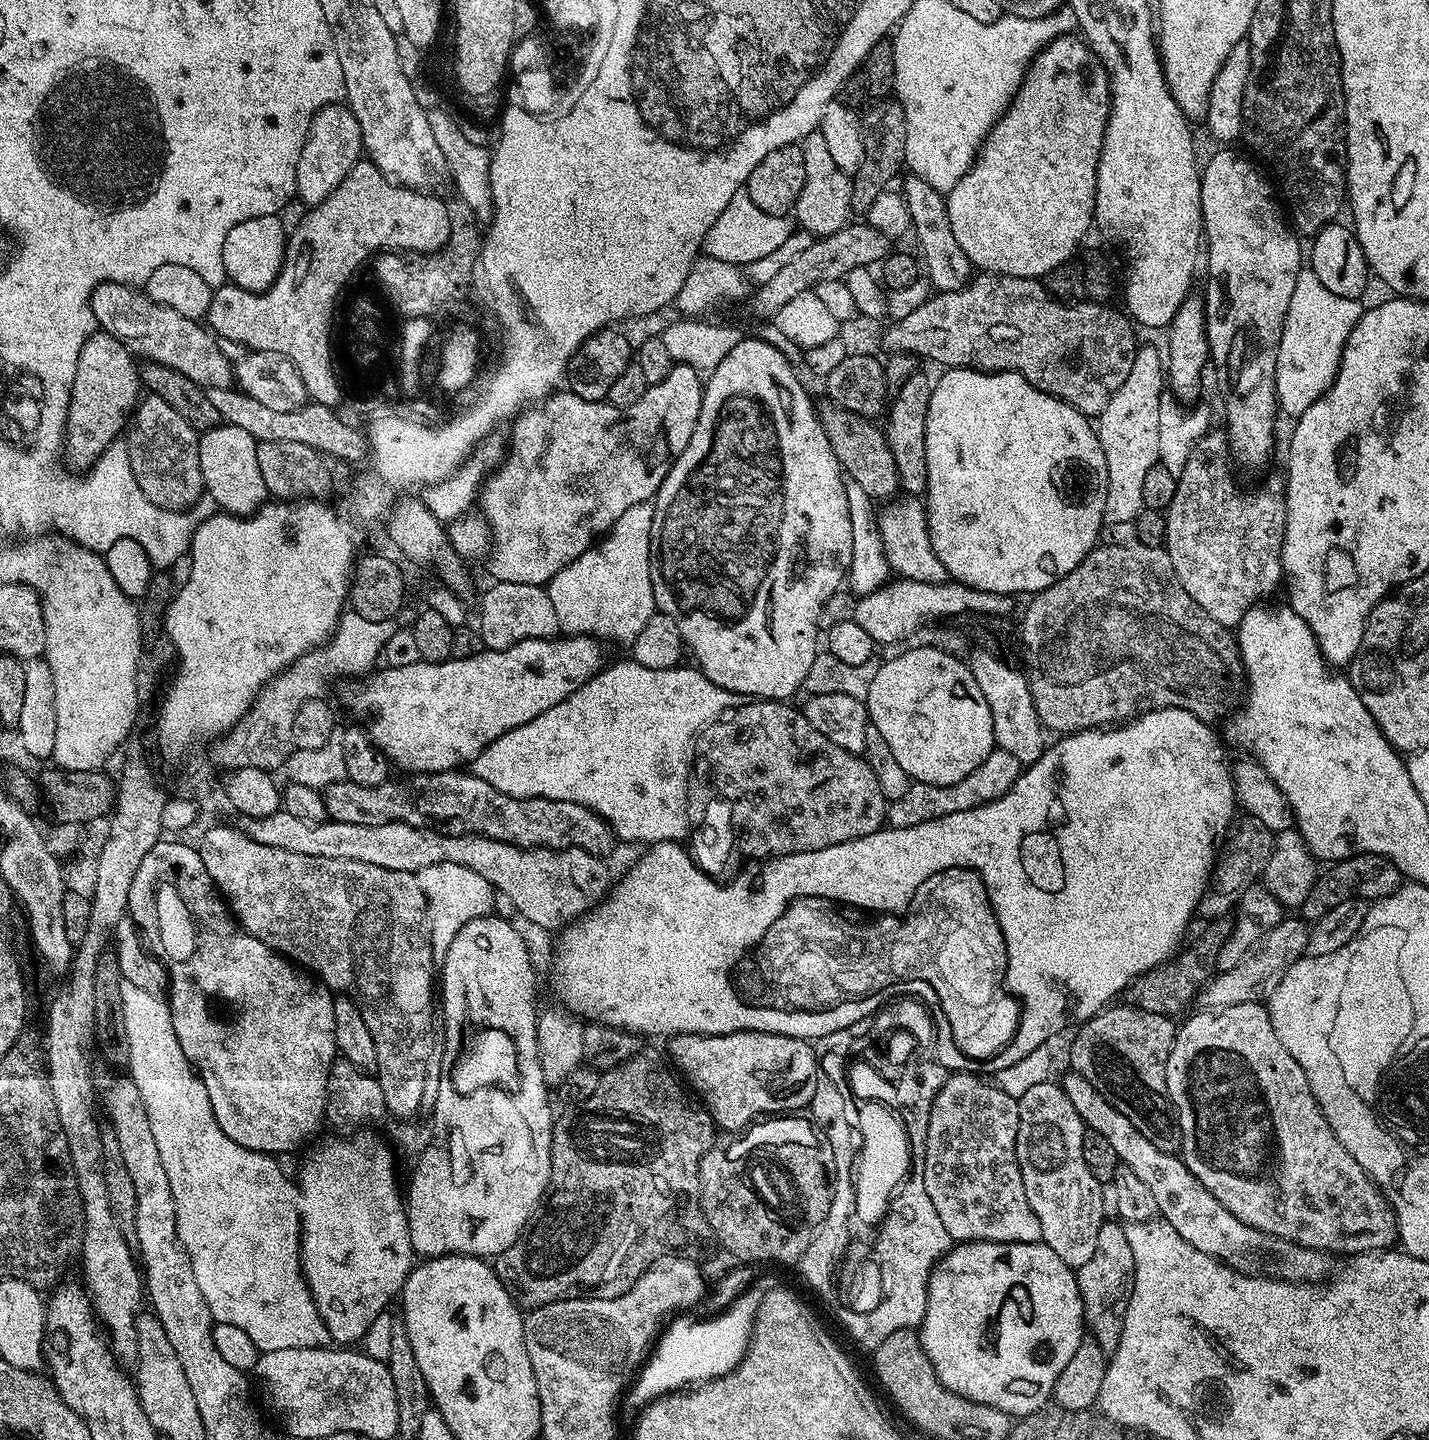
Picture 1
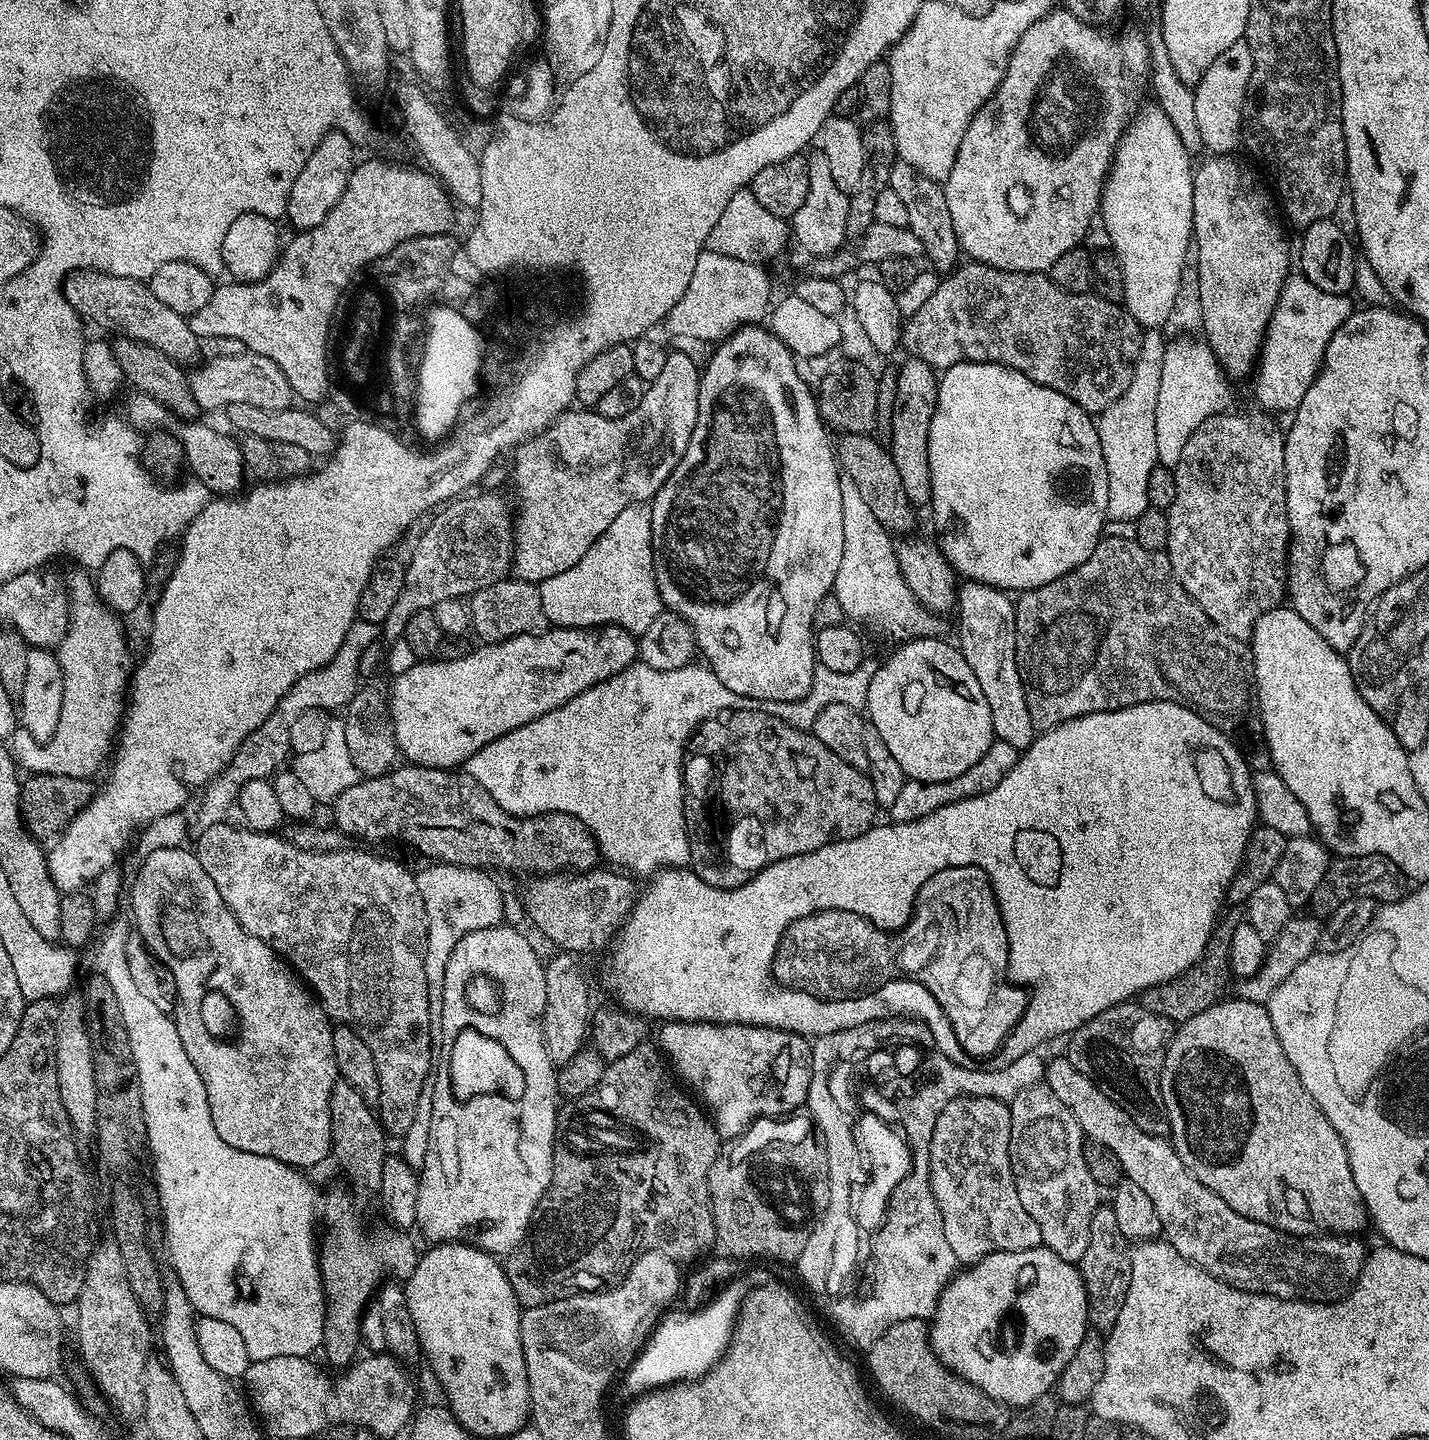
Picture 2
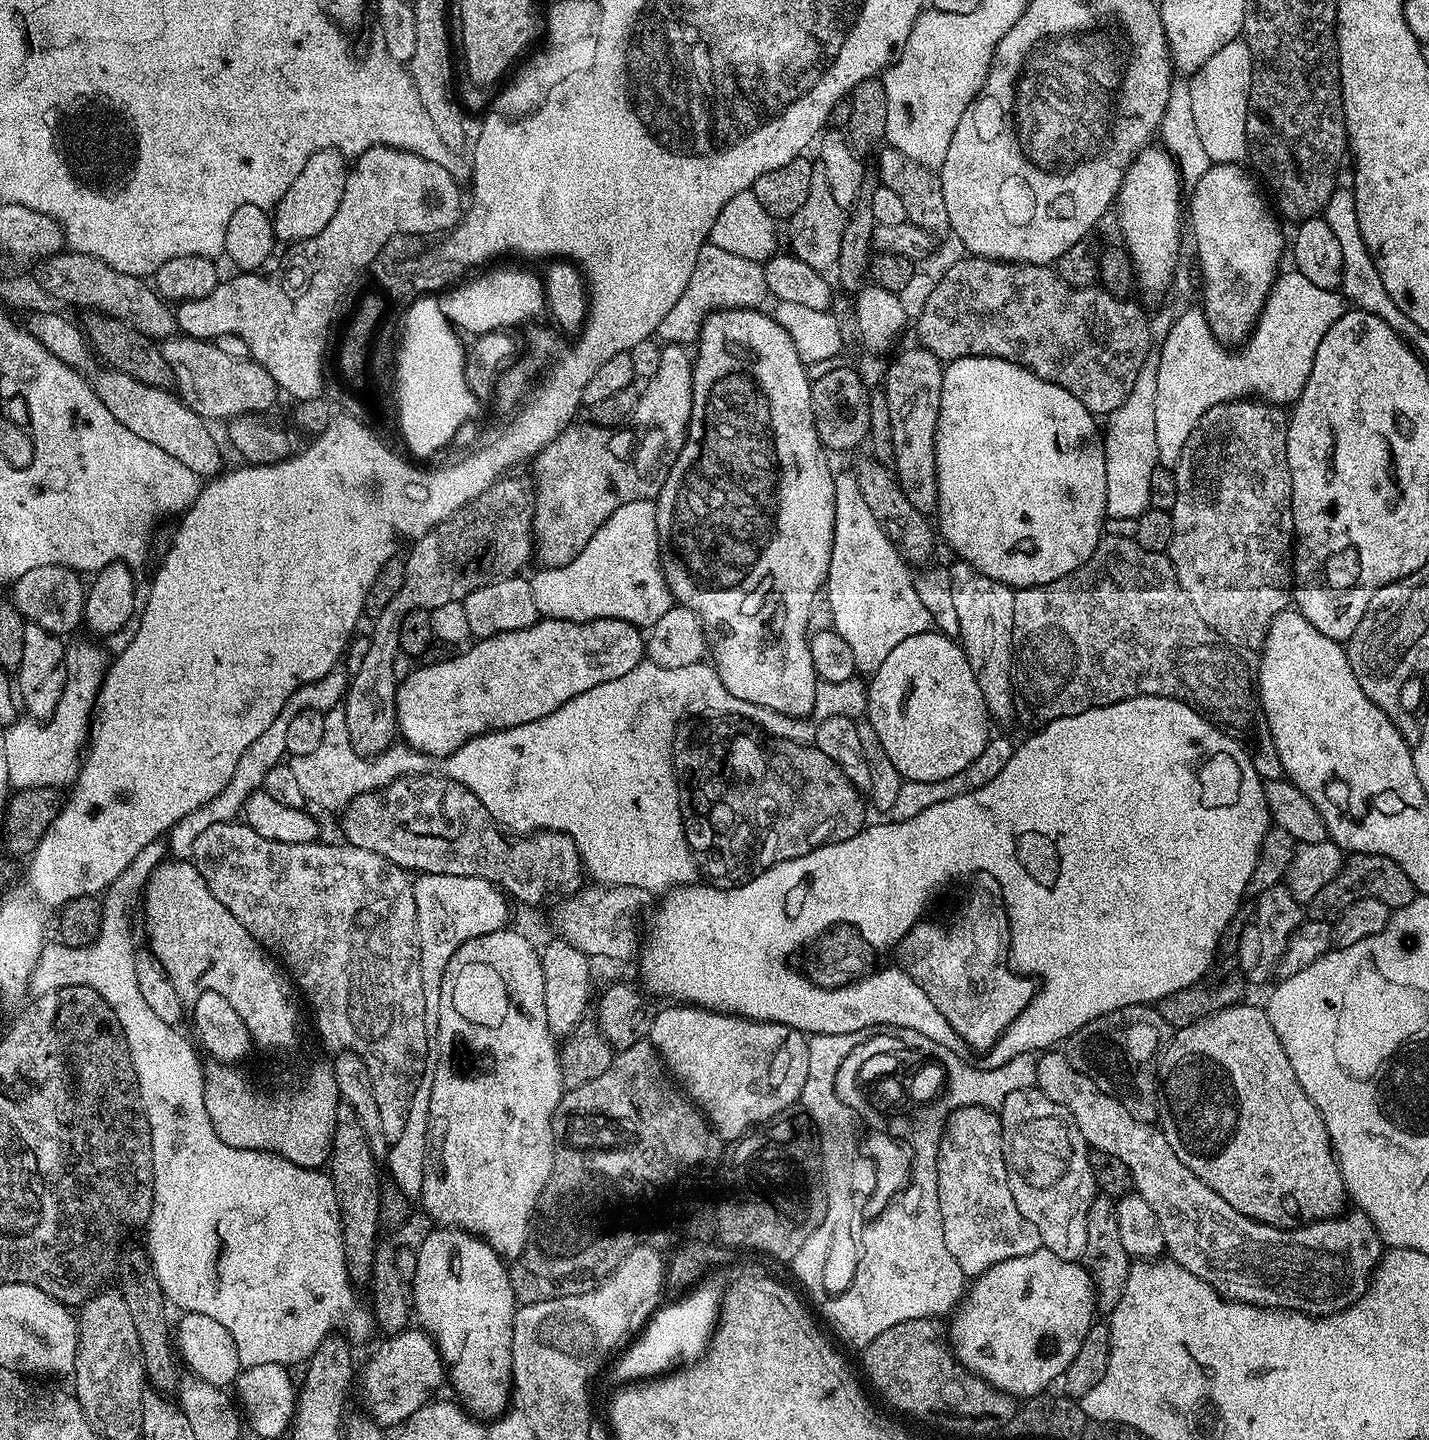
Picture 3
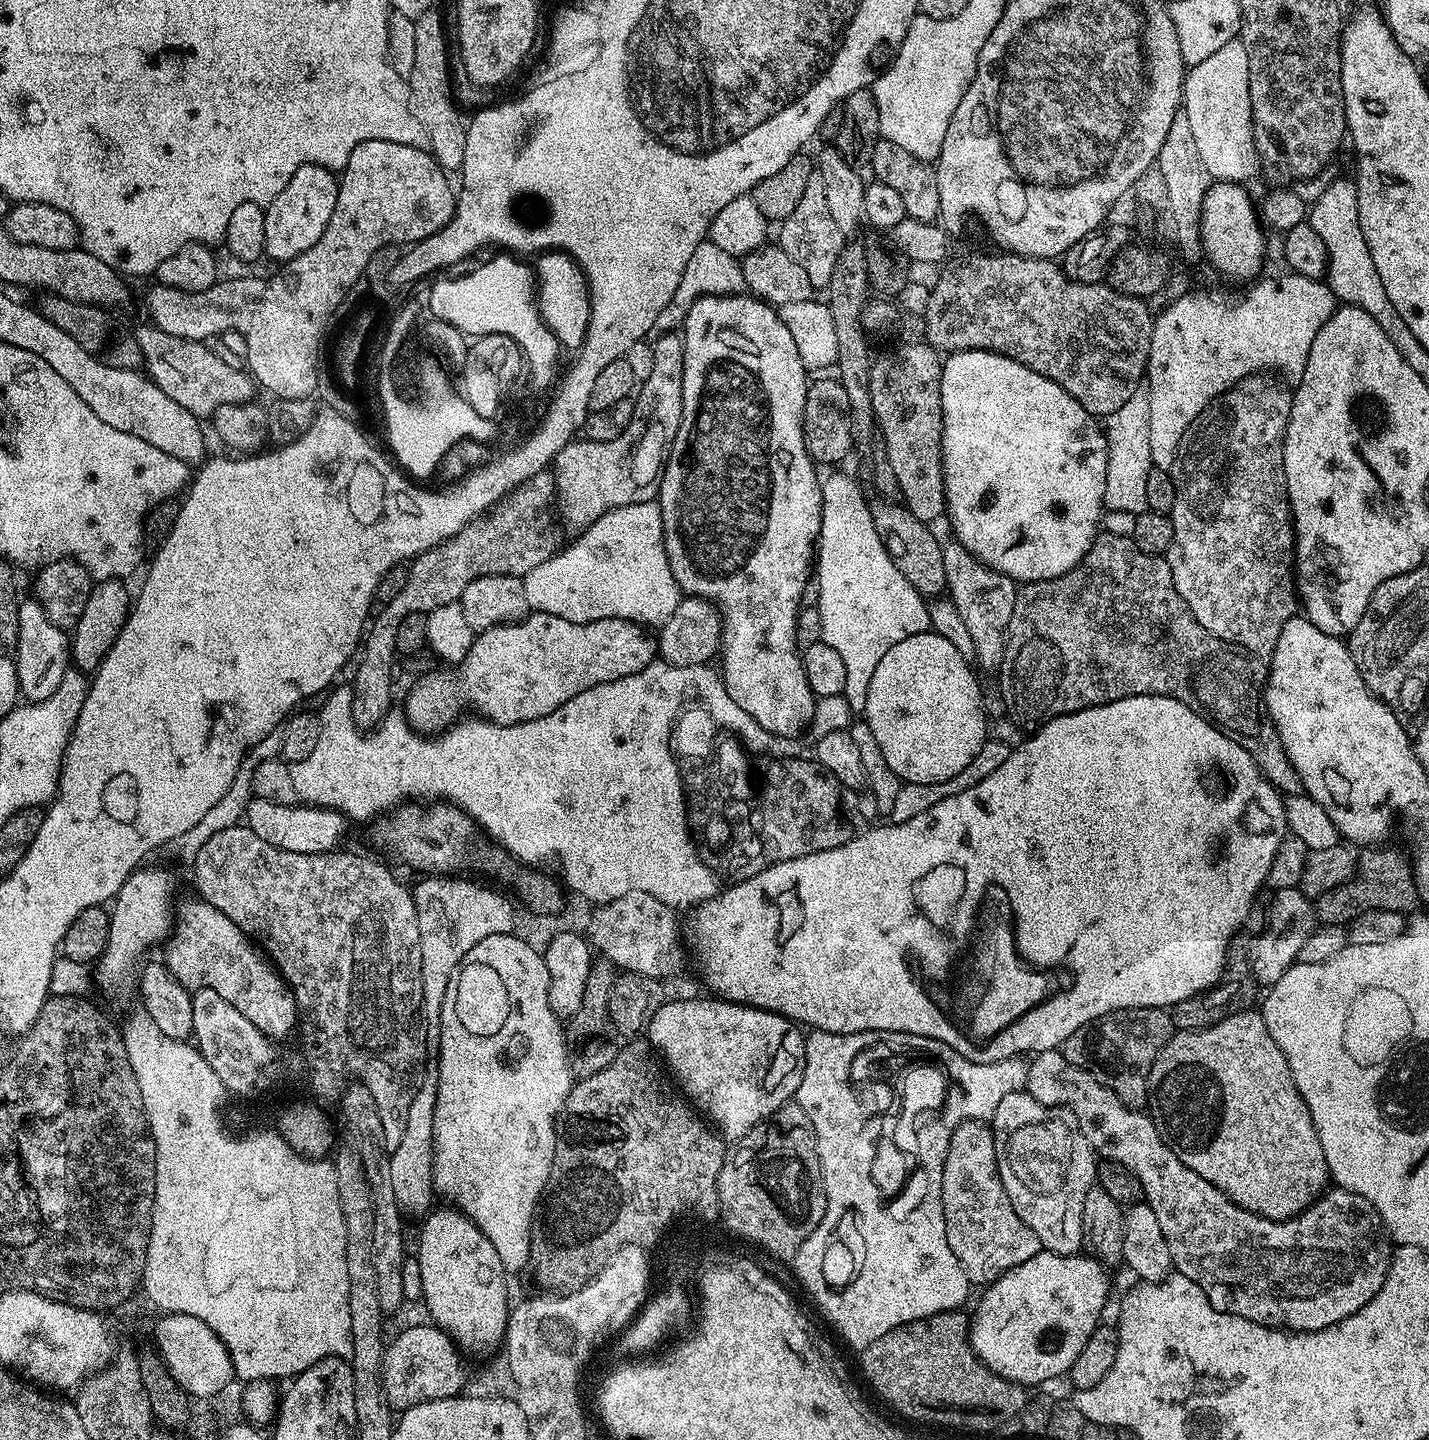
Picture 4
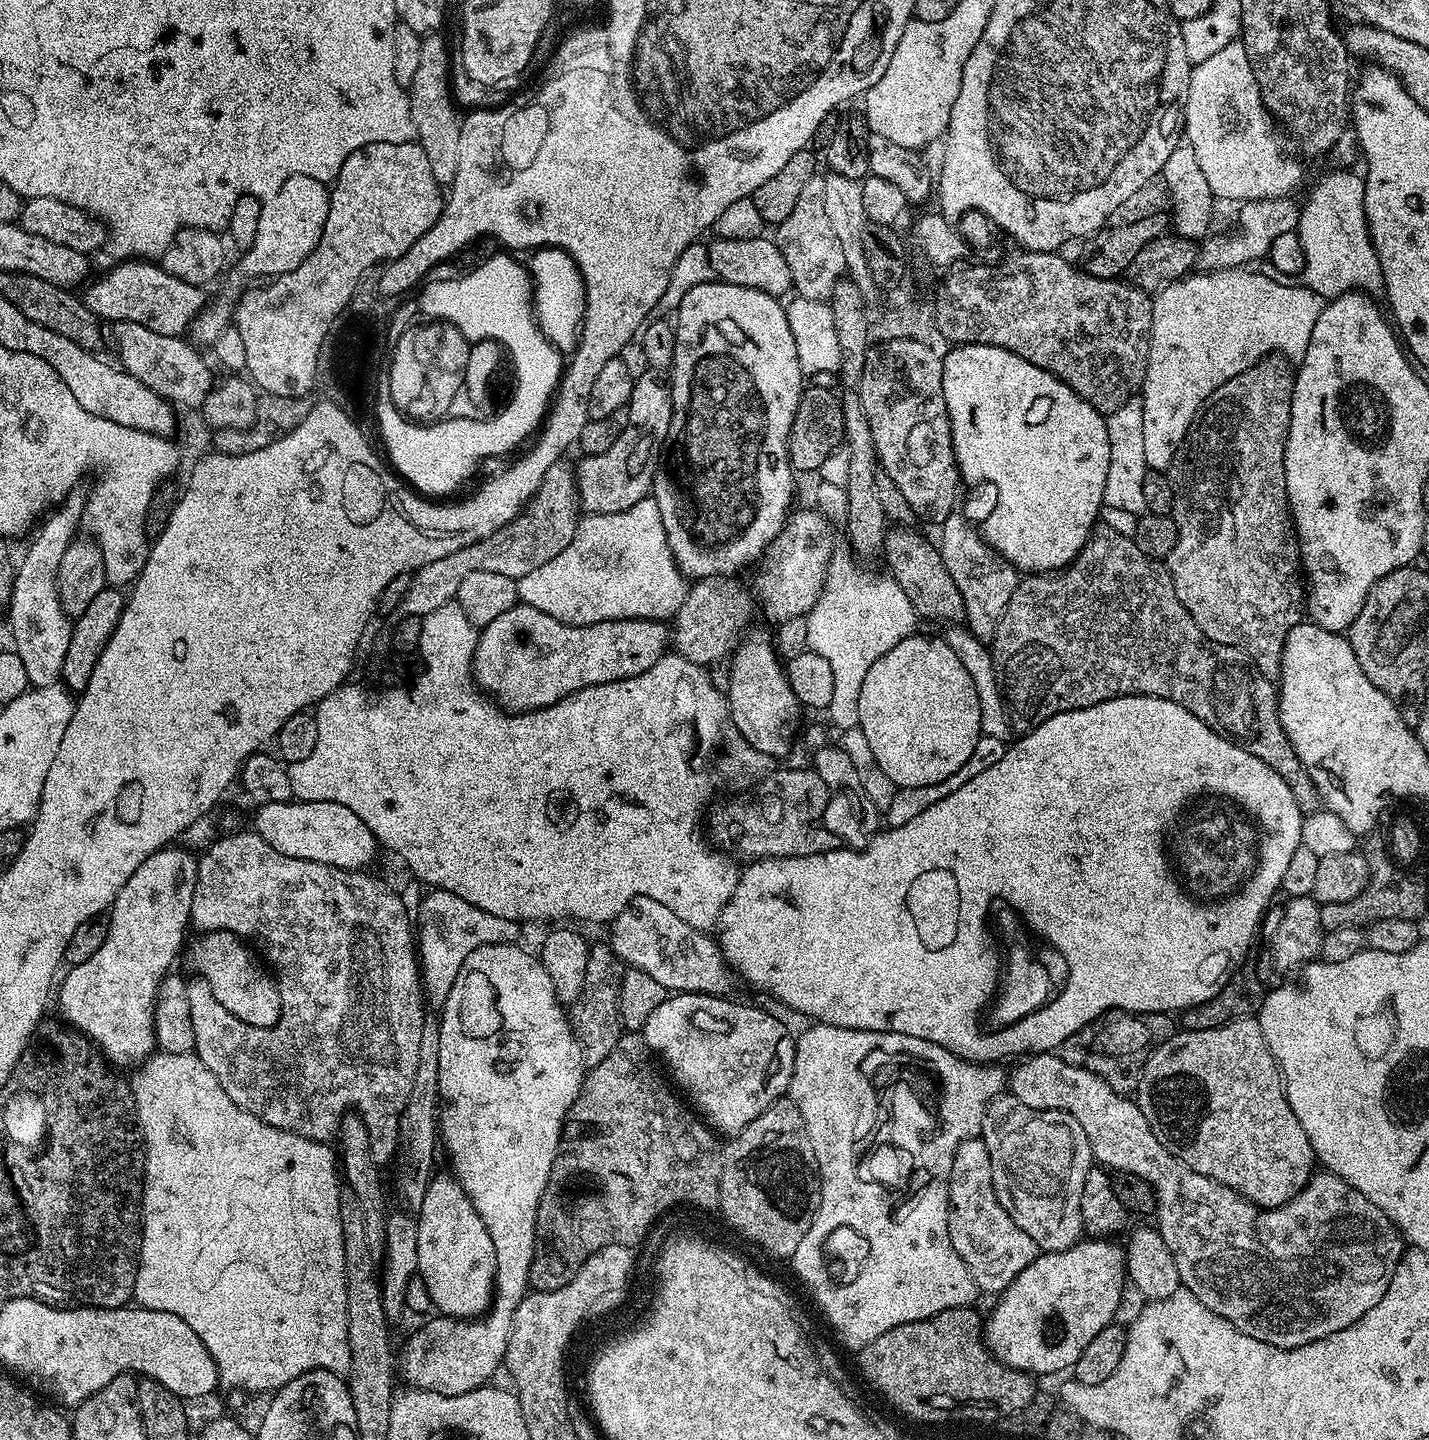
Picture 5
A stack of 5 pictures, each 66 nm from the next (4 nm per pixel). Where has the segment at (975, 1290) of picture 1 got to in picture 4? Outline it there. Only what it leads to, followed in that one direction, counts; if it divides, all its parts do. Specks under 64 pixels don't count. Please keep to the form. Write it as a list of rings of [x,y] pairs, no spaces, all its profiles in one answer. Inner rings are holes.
[[[1041,1250],[1034,1258],[1026,1258],[983,1289],[984,1297],[968,1325],[968,1342],[974,1354],[994,1374],[1015,1384],[1044,1384],[1065,1375],[1074,1366],[1074,1358],[1082,1354],[1082,1346],[1090,1342],[1090,1334],[1101,1327],[1100,1315],[1108,1304],[1108,1276],[1104,1272],[1105,1265],[1091,1254],[1063,1256]]]

